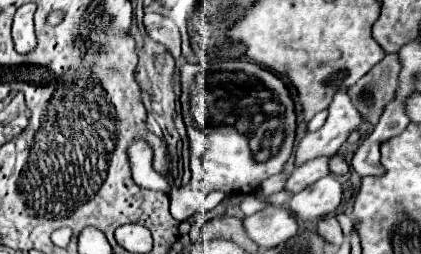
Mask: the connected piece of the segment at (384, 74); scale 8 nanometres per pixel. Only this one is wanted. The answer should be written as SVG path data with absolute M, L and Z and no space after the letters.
M386 55L376 67L370 69L368 75L364 75L352 89L348 89L352 105L364 121L370 121L370 125L376 125L384 105L394 97L398 73L398 55Z

